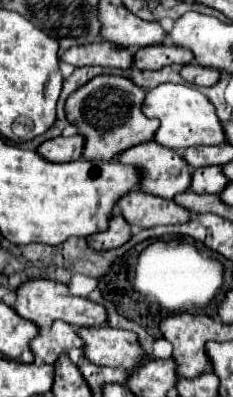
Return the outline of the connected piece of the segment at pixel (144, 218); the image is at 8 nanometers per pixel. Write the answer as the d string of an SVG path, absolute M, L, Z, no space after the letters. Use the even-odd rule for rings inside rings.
M133 189L131 193L125 193L121 201L117 201L117 211L129 221L131 227L155 227L155 225L177 225L187 223L191 219L191 213L175 201L161 199L143 191Z

